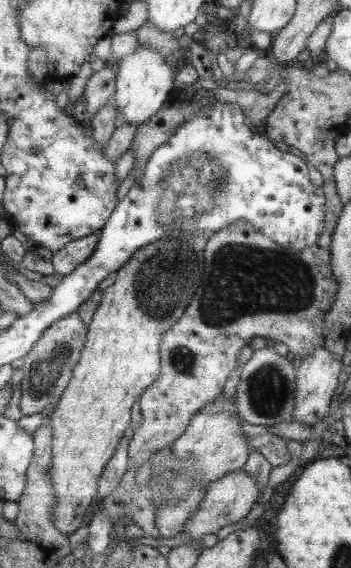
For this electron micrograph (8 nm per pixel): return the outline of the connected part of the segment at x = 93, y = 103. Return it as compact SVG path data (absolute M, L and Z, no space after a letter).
M106 61L100 71L96 71L87 80L84 90L86 111L93 117L96 111L104 108L113 100L116 92L117 71L114 65Z

